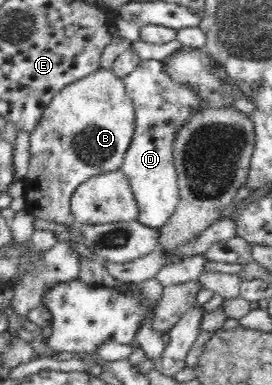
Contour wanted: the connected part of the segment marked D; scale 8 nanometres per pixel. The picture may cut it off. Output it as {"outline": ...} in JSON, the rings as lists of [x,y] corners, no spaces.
{"outline":[[[155,59],[141,60],[122,81],[133,101],[136,128],[120,170],[130,181],[139,210],[137,220],[159,230],[170,220],[180,202],[173,157],[177,130],[192,114],[208,105],[196,97],[188,85],[174,82],[165,71],[164,63]]]}

